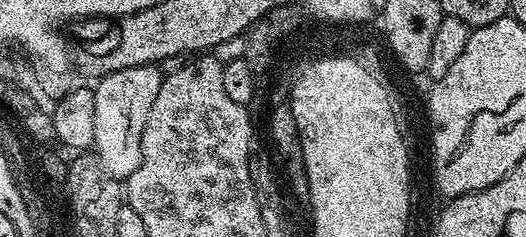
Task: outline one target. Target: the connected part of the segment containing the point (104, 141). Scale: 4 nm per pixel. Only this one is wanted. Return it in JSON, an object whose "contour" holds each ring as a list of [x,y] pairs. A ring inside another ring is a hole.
{"contour":[[[135,66],[110,72],[94,86],[94,140],[92,146],[102,168],[111,178],[127,180],[142,160],[142,128],[150,116],[150,104],[158,96],[161,71],[156,66]]]}

